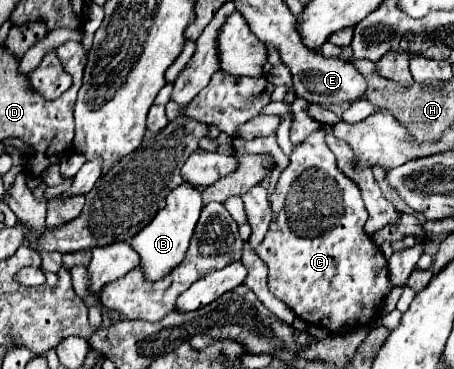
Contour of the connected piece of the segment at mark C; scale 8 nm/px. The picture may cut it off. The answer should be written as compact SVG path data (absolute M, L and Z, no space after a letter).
M319 129L317 133L313 133L305 143L297 145L289 157L289 167L281 173L279 177L279 183L271 195L271 209L273 209L273 221L269 225L269 231L267 231L267 237L265 241L257 247L257 255L267 263L269 267L269 291L279 297L297 317L301 317L303 321L307 321L307 325L315 325L315 327L323 327L327 329L329 333L345 333L345 331L353 331L357 327L371 327L377 319L377 315L381 315L383 311L383 303L391 291L391 285L389 285L389 269L387 269L387 259L385 255L381 253L381 249L377 247L377 243L373 241L371 235L365 233L363 225L367 221L367 211L363 207L363 199L361 199L361 191L359 187L349 179L345 177L339 169L337 169L337 163L335 163L335 157L333 153L329 153L329 147L325 145L325 139L323 139L323 131Z

